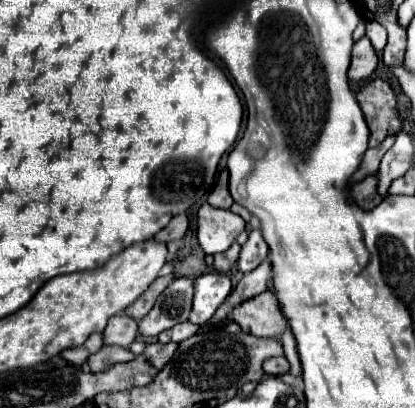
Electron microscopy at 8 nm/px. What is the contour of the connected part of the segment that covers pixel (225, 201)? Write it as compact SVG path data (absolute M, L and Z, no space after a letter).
M223 169L221 175L219 175L219 181L213 189L213 193L209 195L207 199L213 207L221 207L221 209L229 209L233 205L233 199L231 199L231 193L229 193L229 173Z

